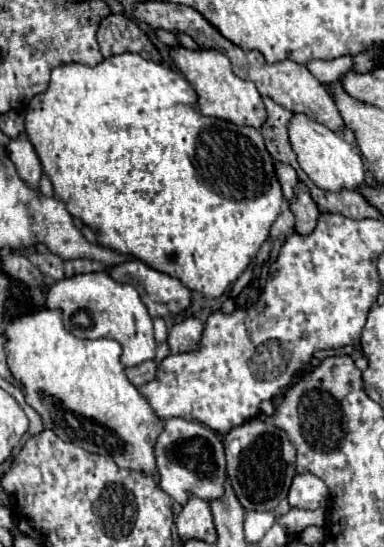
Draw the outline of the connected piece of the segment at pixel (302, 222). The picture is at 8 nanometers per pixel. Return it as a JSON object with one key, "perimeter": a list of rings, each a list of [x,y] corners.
{"perimeter":[[[298,183],[294,187],[294,199],[290,201],[290,211],[296,217],[296,233],[300,235],[308,235],[314,227],[316,227],[316,219],[318,219],[318,207],[310,197],[310,191],[304,183]]]}

